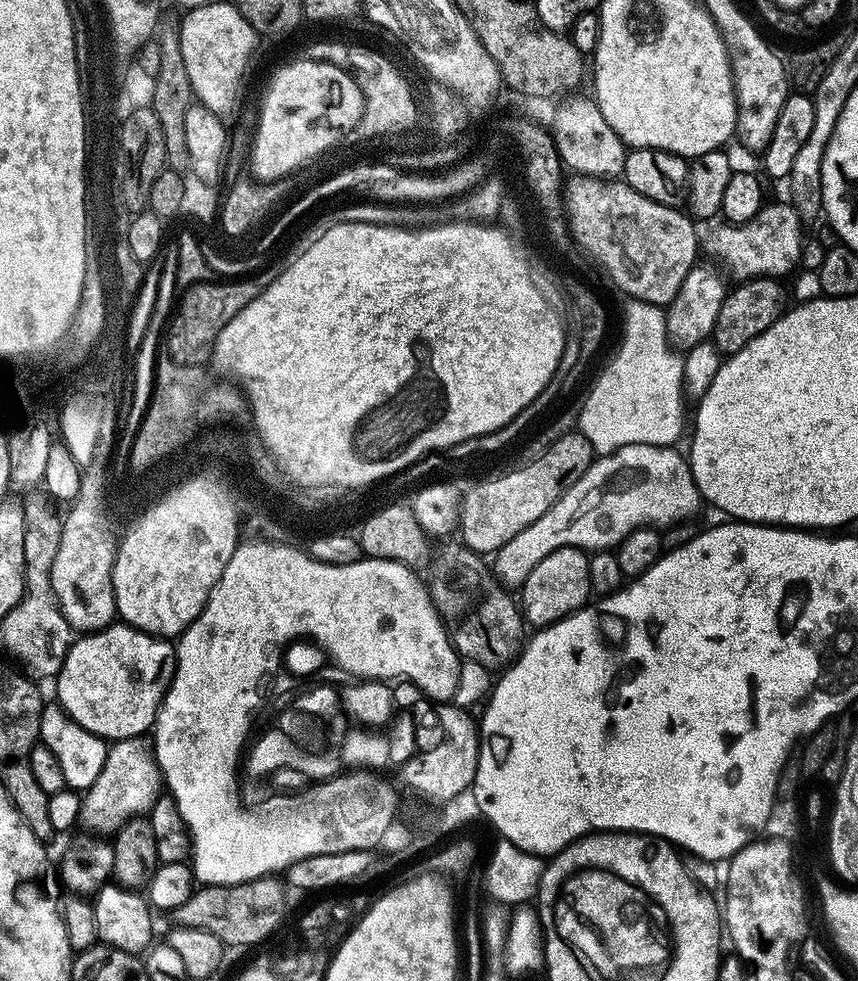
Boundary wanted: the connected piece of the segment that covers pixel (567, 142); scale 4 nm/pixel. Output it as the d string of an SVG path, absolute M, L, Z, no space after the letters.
M595 102L562 105L557 110L552 124L556 129L552 127L550 133L555 140L560 163L565 169L573 168L573 173L605 181L623 173L626 145L618 138L618 134L614 134L610 122L602 118L602 110Z

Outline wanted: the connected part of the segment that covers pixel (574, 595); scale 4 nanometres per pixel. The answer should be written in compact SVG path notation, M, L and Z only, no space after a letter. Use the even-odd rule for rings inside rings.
M559 548L554 554L546 554L534 570L525 578L522 585L524 604L522 600L522 615L529 625L542 629L548 624L566 618L571 612L577 612L589 603L593 595L590 582L589 553L582 548Z

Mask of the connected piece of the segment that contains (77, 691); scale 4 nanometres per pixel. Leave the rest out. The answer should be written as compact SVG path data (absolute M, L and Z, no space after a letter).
M113 622L107 628L73 639L60 673L54 677L55 699L65 714L78 722L78 726L90 730L95 736L104 737L105 741L115 742L131 736L143 737L155 725L160 704L164 701L164 695L175 674L176 649L171 639L151 636L148 632L132 628L123 622Z

